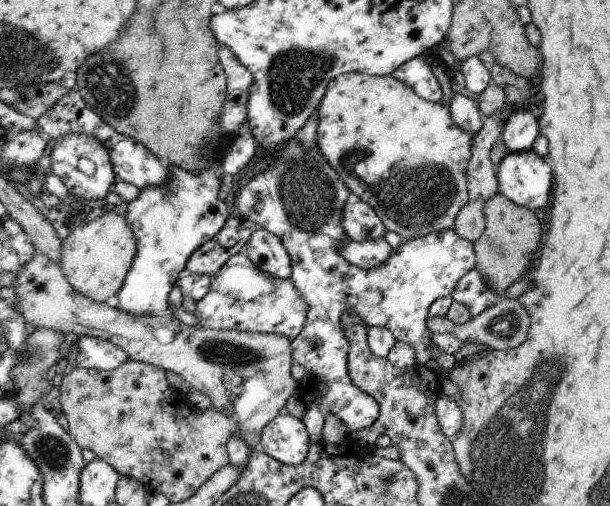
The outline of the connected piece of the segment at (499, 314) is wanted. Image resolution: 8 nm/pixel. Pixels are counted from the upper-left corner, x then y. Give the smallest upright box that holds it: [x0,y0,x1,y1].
[428,298,531,351]

